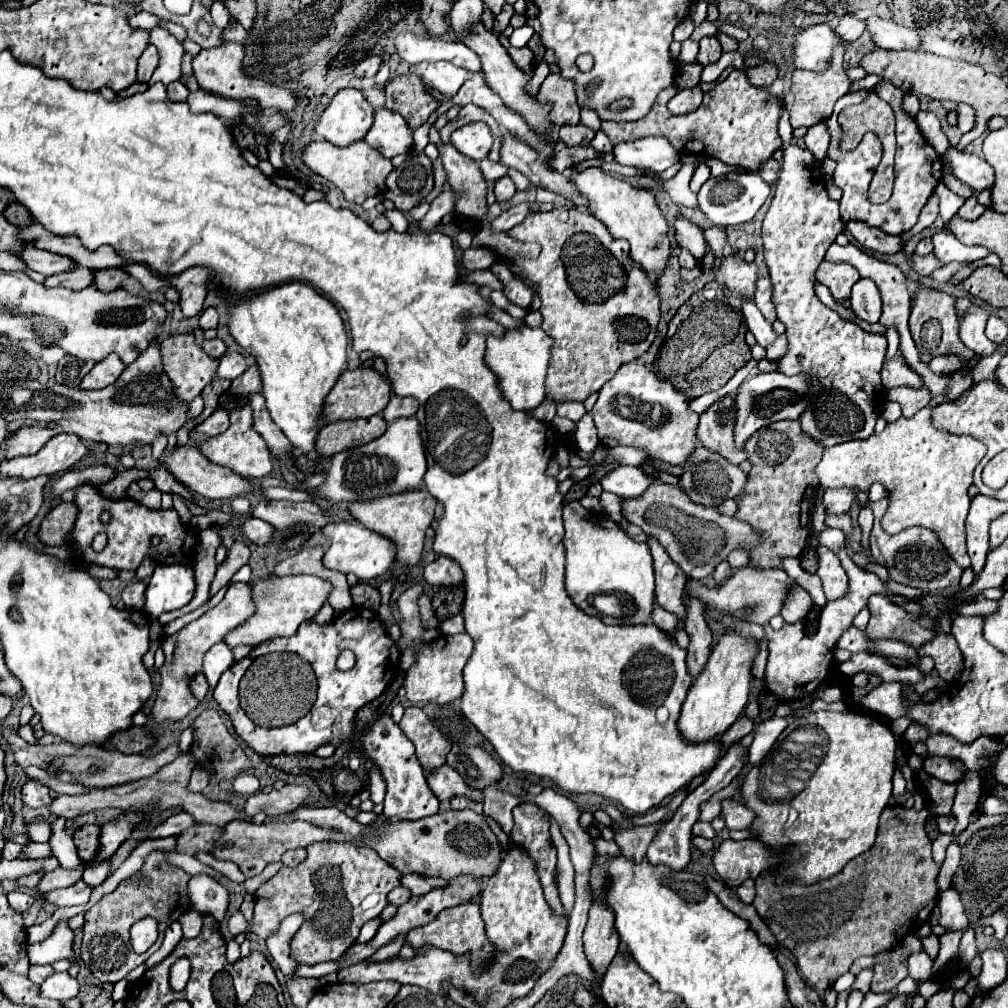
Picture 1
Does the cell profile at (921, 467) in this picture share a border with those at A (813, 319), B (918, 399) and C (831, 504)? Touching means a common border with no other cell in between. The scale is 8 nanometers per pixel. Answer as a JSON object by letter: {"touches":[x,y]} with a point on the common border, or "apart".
{"A":{"touches":[848,440]},"B":{"touches":[917,411]},"C":{"touches":[843,486]}}

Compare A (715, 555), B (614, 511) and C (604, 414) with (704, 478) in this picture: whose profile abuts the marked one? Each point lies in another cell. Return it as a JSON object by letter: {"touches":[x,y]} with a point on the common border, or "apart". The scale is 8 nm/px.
{"A":{"touches":[691,500]},"B":"apart","C":{"touches":[690,455]}}

